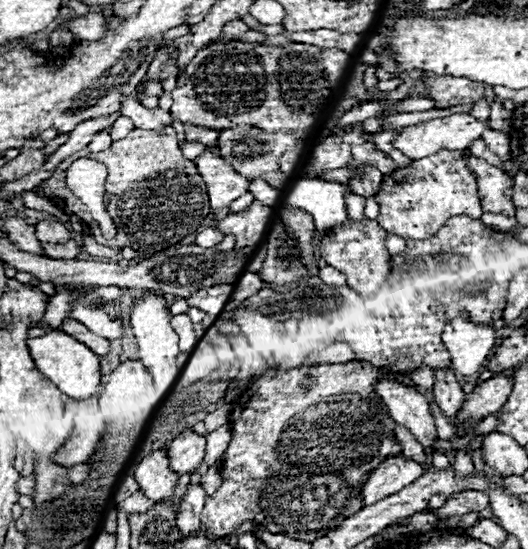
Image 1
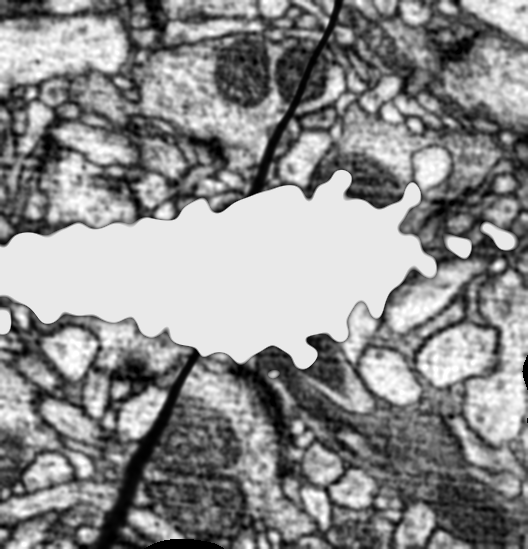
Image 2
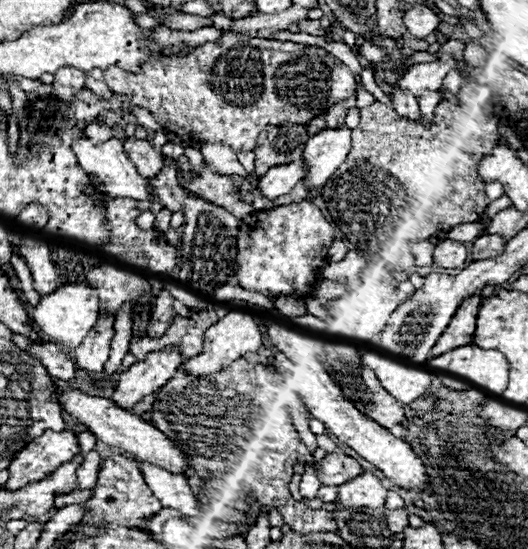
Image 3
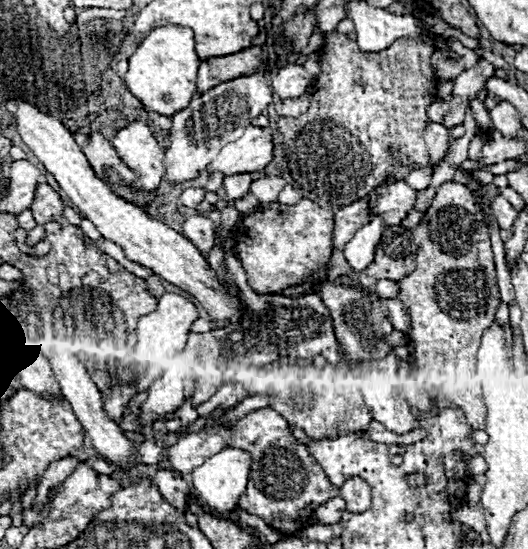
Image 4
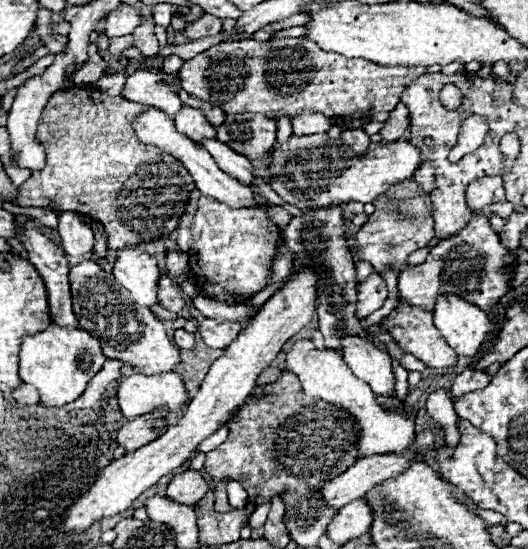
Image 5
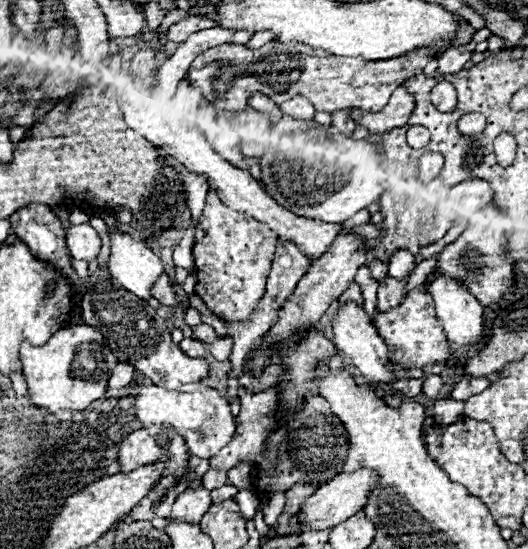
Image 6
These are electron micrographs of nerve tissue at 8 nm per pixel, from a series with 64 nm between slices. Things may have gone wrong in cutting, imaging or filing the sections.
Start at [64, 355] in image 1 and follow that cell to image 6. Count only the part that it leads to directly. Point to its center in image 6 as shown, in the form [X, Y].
[72, 370]

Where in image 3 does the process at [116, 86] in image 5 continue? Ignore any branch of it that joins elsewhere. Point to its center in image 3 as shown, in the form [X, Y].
[427, 104]

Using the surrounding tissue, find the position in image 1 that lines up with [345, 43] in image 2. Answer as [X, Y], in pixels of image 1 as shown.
[171, 54]

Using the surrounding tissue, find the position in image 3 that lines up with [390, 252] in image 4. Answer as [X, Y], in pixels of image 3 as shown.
[280, 147]

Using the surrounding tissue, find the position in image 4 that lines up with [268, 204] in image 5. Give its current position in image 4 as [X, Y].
[327, 277]

